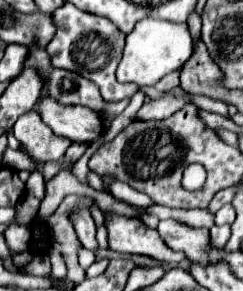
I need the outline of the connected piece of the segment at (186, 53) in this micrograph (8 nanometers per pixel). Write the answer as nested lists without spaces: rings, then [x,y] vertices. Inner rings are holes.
[[[144,18],[136,24],[136,28],[126,36],[124,56],[116,70],[116,80],[134,82],[140,88],[154,86],[166,74],[182,68],[192,54],[192,36],[186,24],[172,24],[166,20]]]

